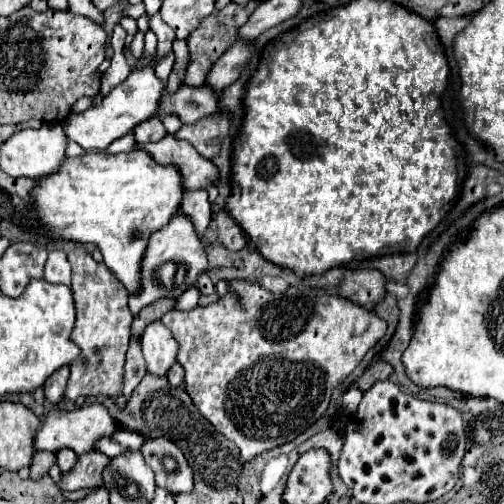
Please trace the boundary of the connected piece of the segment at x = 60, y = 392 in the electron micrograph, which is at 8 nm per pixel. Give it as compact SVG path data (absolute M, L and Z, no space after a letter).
M68 366L56 370L44 384L44 396L46 400L50 400L52 404L58 404L64 398L64 390L68 386L68 378L70 378L70 370Z

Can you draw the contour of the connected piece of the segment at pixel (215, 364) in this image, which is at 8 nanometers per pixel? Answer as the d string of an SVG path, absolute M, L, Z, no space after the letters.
M232 280L232 288L242 298L240 304L222 296L210 306L196 306L188 312L172 310L162 322L180 344L178 362L186 370L186 392L196 408L240 448L244 460L254 460L266 450L292 442L326 414L332 390L358 368L364 354L384 336L386 322L364 306L346 302L336 294L326 296L326 292L308 286L290 286L280 296L266 292L256 282Z

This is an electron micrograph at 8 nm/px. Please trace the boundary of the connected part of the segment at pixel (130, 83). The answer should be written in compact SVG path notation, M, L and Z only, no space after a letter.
M160 14L150 16L150 28L154 30L154 34L158 36L158 46L156 46L156 58L140 68L130 72L130 76L118 84L114 90L110 90L108 96L104 96L102 104L96 108L88 108L86 112L80 114L70 114L64 122L62 128L66 132L66 136L74 142L78 142L84 150L104 150L108 148L110 142L114 142L116 138L128 134L128 130L132 130L134 126L138 126L140 122L144 122L146 118L152 118L158 114L158 104L164 96L164 84L162 80L156 76L156 64L168 56L172 52L172 42L174 42L174 30L170 30L170 26L166 26L160 18Z

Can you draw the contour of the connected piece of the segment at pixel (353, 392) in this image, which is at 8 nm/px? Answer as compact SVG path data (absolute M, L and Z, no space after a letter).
M352 386L344 396L342 396L342 410L348 414L354 414L354 410L358 410L358 402L362 400L362 390Z

